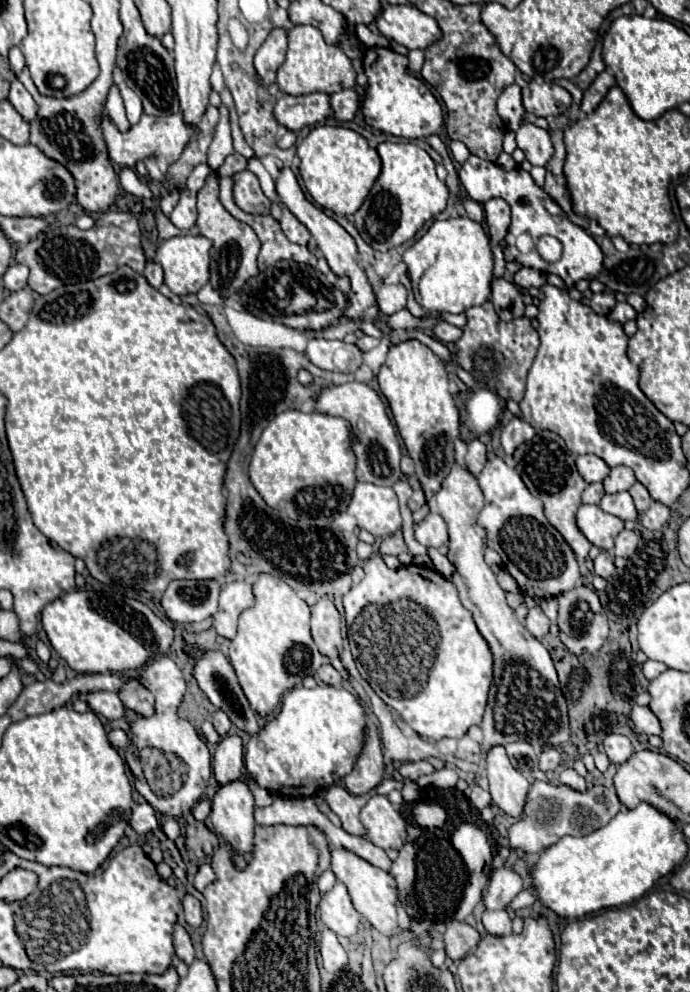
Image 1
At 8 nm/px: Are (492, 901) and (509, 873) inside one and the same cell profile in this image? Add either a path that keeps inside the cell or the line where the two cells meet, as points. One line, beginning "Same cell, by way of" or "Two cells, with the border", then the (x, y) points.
Same cell, by way of (496, 891)

